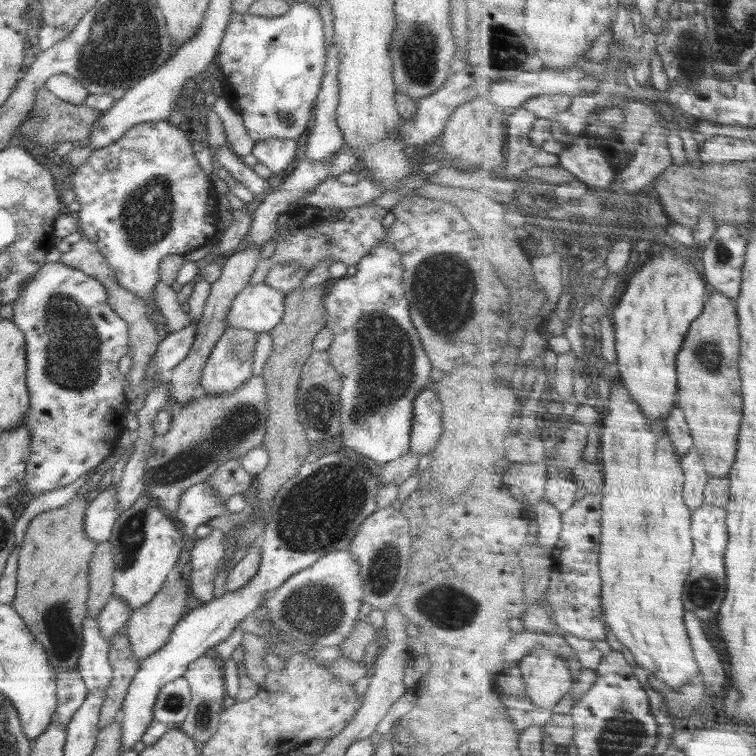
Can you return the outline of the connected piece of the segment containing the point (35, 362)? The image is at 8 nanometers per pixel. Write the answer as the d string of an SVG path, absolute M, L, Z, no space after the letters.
M62 261L55 263L44 263L27 282L27 285L20 291L20 296L12 303L14 315L12 321L18 325L18 328L25 336L26 343L26 382L29 392L29 407L26 411L25 422L31 436L30 458L25 468L25 483L27 491L30 493L45 493L56 490L60 487L68 486L80 476L85 475L92 468L96 468L103 460L118 452L118 440L126 429L125 420L129 400L124 394L125 376L118 371L118 362L128 352L128 343L130 342L128 324L112 310L107 303L108 295L104 285L93 276L84 274L81 270L76 270Z

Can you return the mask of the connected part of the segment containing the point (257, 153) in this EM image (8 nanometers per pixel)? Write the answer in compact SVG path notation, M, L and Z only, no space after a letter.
M260 140L256 142L252 155L257 162L270 169L273 174L282 174L295 158L300 156L302 141Z

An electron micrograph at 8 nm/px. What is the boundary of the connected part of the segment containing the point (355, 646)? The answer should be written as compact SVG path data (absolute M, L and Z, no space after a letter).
M362 618L353 627L352 633L341 644L339 648L343 651L343 656L355 662L363 662L363 652L371 642L384 642L383 632L378 636L376 629L367 618Z

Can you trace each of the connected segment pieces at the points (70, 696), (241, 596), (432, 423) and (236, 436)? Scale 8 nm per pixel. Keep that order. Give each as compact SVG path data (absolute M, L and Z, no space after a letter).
M77 666L71 671L57 673L56 684L57 704L54 719L58 719L61 725L66 726L87 698L86 684Z
M330 452L324 454L315 462L304 463L298 474L287 480L273 498L270 514L264 524L264 532L260 537L259 545L262 550L260 557L260 568L258 574L242 589L228 591L222 598L214 598L208 604L204 604L186 611L183 618L174 626L170 639L162 645L155 653L150 654L139 664L138 672L134 675L124 698L121 708L121 731L123 743L121 754L133 748L134 744L141 740L148 725L155 719L153 712L158 694L162 686L183 676L191 662L194 662L200 655L212 651L214 646L223 643L228 637L234 638L236 628L241 621L249 615L257 612L260 603L266 599L274 589L278 589L282 583L290 579L290 576L313 566L320 557L336 551L350 551L350 543L354 538L361 522L377 509L377 492L380 487L378 476L370 471L370 464L366 459L354 460L354 457L346 456L344 453Z
M433 389L421 390L420 394L414 397L410 449L420 458L433 452L438 444L438 436L442 432L442 404Z
M252 375L244 381L234 392L211 395L204 393L187 405L180 407L172 399L171 382L167 382L170 388L170 399L167 400L169 413L171 414L171 429L161 435L154 435L151 442L151 451L145 456L145 492L150 495L153 503L156 503L166 514L176 513L182 494L190 486L205 482L207 478L223 464L233 458L244 458L251 450L259 448L264 443L265 433L267 432L267 418L269 417L268 399L265 382L260 376Z

